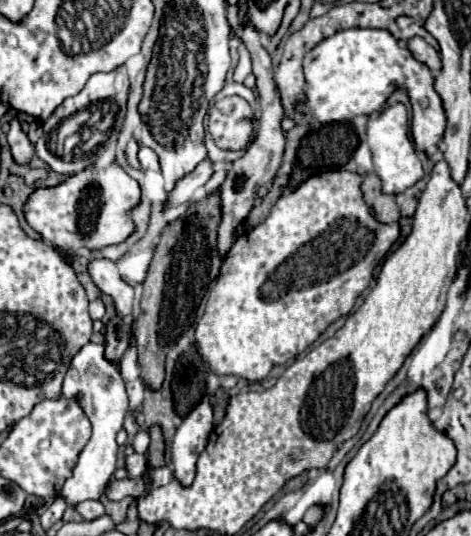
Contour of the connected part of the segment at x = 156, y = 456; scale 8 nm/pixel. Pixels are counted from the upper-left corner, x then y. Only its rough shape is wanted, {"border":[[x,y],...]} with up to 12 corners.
{"border":[[151,427],[149,463],[165,465],[165,443],[159,427]]}

